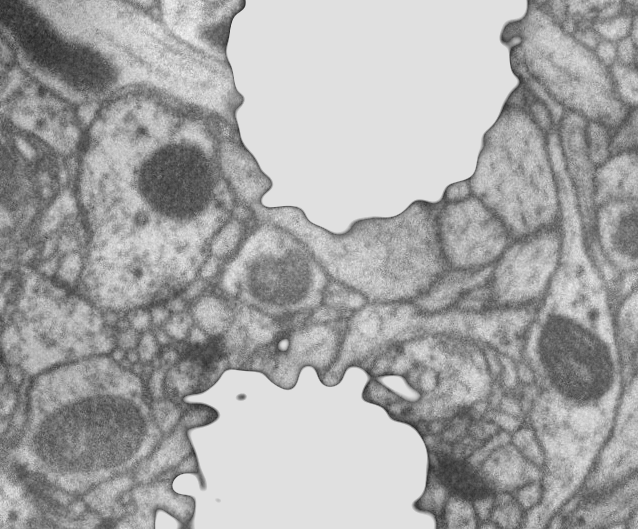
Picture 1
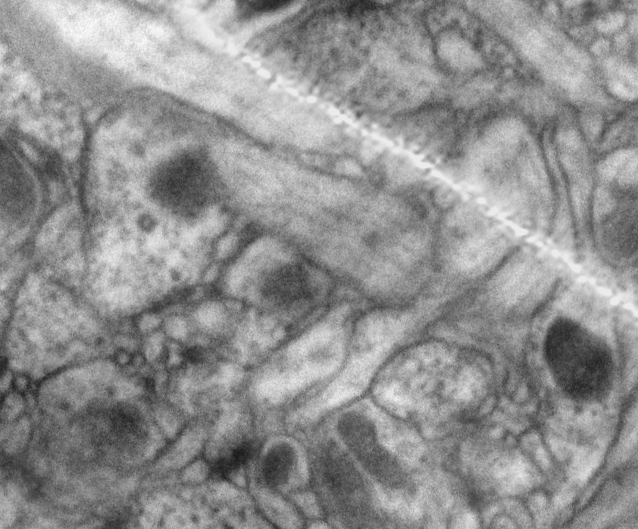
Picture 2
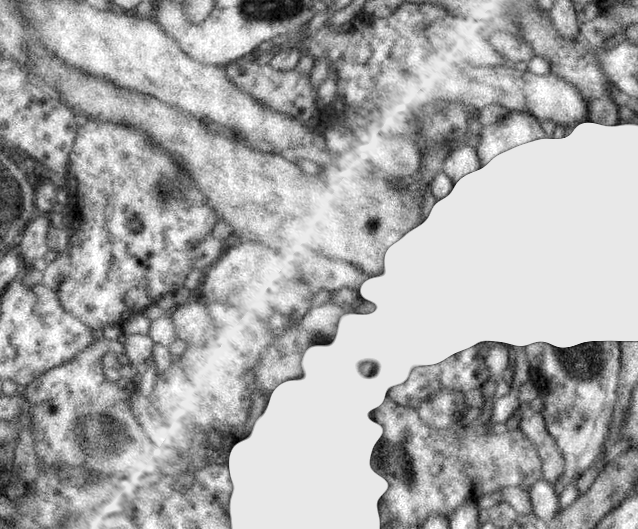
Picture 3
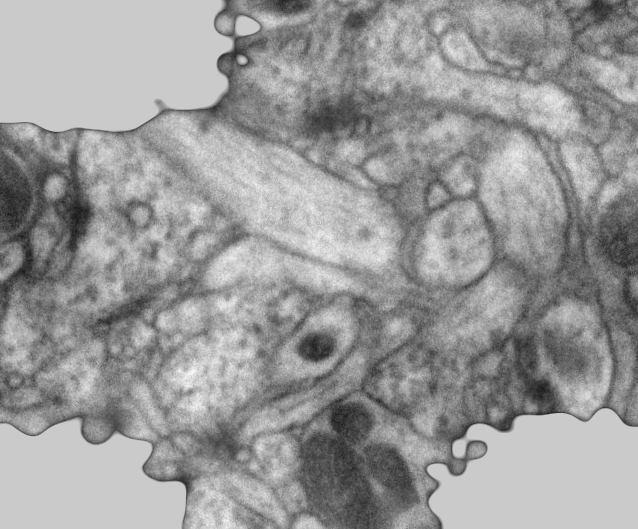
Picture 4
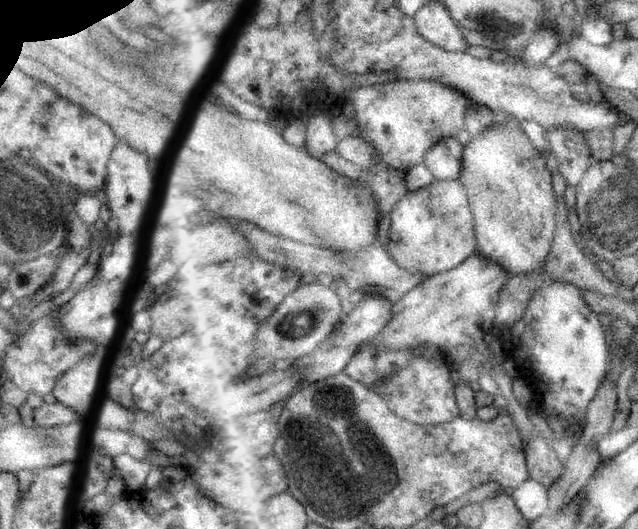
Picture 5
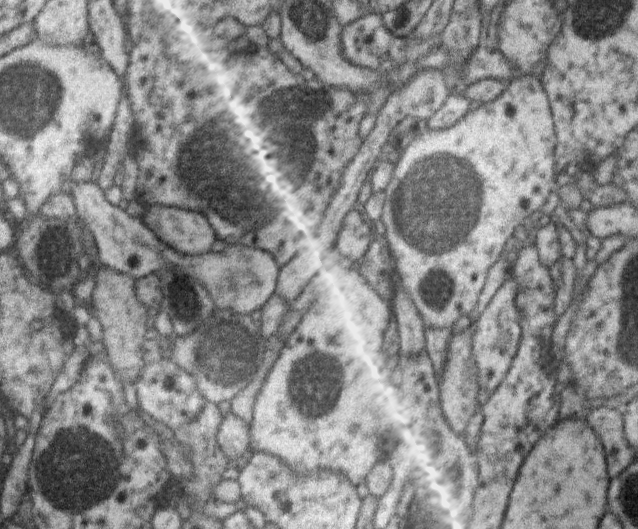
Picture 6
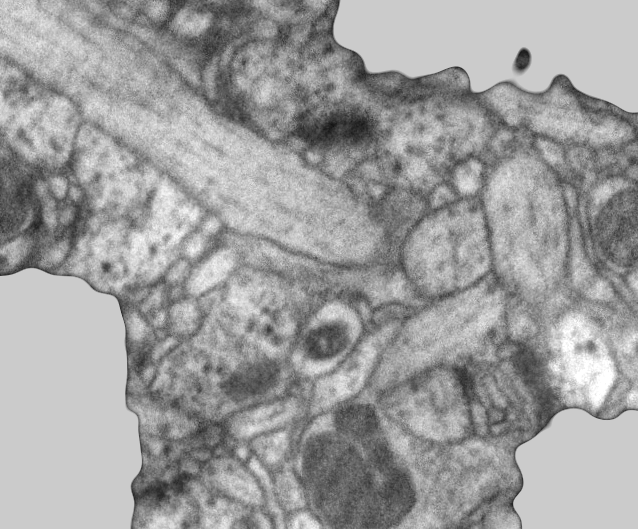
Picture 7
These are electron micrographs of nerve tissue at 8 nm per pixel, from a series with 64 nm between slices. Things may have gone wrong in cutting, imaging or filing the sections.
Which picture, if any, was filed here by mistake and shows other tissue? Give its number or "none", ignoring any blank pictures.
6

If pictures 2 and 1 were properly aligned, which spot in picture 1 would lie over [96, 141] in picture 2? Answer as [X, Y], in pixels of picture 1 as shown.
[90, 137]

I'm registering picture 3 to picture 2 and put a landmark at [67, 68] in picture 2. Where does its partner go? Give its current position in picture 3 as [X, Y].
[55, 72]

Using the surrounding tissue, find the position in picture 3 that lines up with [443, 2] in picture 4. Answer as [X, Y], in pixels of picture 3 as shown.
[438, 11]

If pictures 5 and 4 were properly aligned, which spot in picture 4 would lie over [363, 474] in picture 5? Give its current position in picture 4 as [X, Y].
[383, 492]

